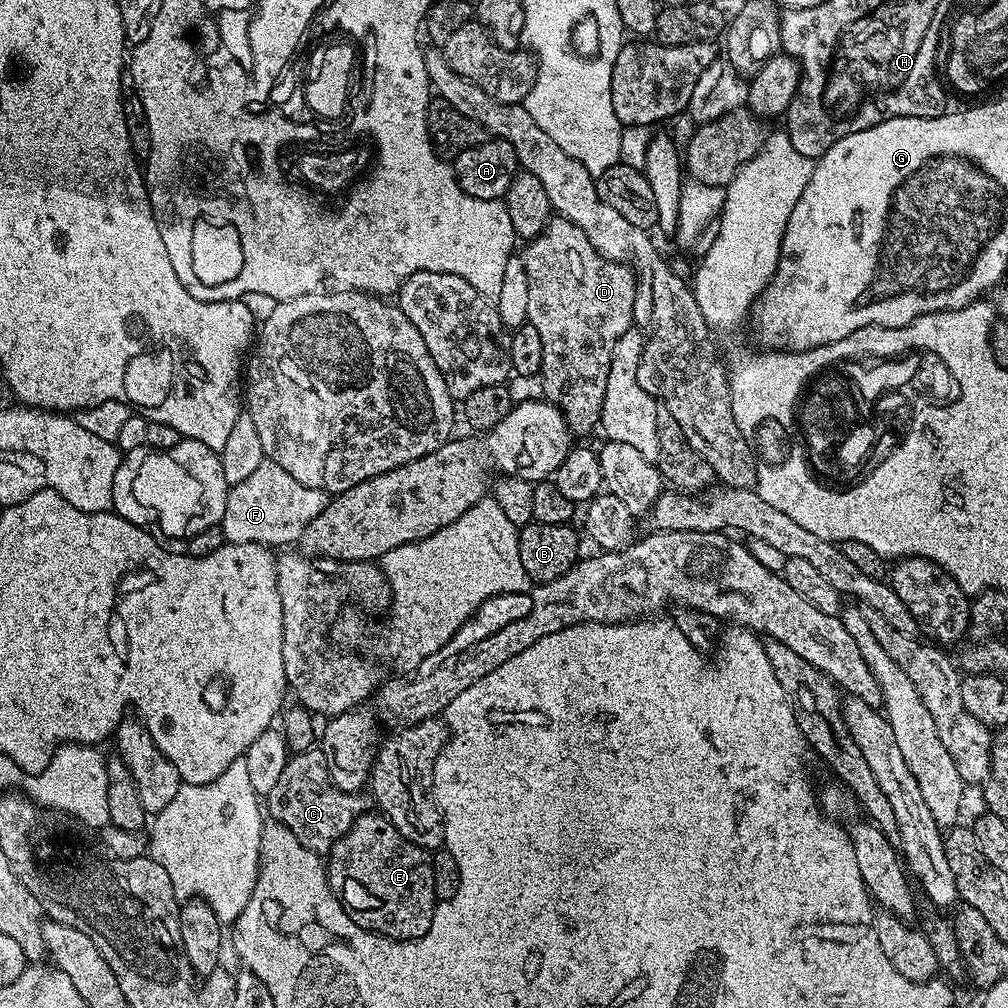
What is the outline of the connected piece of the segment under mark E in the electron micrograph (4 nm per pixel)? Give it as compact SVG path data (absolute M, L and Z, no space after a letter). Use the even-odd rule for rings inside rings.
M365 814L352 823L352 829L338 842L326 856L328 885L332 893L340 899L348 917L367 932L389 936L392 940L417 940L430 930L434 910L438 903L434 890L434 870L429 853L414 842L407 840L383 814Z

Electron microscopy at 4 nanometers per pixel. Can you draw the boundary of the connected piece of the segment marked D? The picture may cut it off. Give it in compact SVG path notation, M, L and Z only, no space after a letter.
M559 214L553 215L542 234L527 241L523 247L526 282L530 282L527 323L532 324L542 338L542 366L539 374L539 379L544 380L542 396L564 416L569 432L577 437L584 436L592 427L596 428L600 424L615 343L634 328L632 315L636 273L627 263L600 255L590 238L586 238L586 234L582 234L574 222Z

